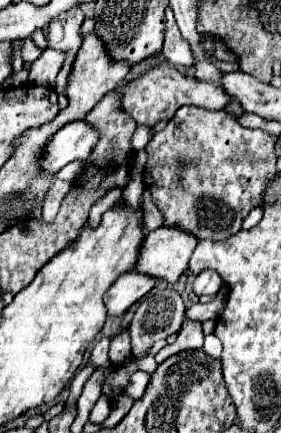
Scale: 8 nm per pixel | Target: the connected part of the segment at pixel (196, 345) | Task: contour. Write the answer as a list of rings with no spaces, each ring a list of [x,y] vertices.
[[[184,320],[180,332],[178,332],[178,340],[166,348],[162,348],[155,356],[156,362],[164,362],[168,356],[174,356],[178,352],[184,352],[184,350],[200,350],[202,348],[202,340],[204,340],[204,334],[202,334],[202,326],[200,322],[190,322],[190,320]]]

